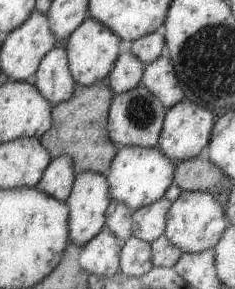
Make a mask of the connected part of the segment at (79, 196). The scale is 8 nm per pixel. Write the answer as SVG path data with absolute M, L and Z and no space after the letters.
M84 171L74 175L70 194L65 200L68 207L68 234L70 241L83 247L104 226L105 210L110 200L107 178L100 173Z

